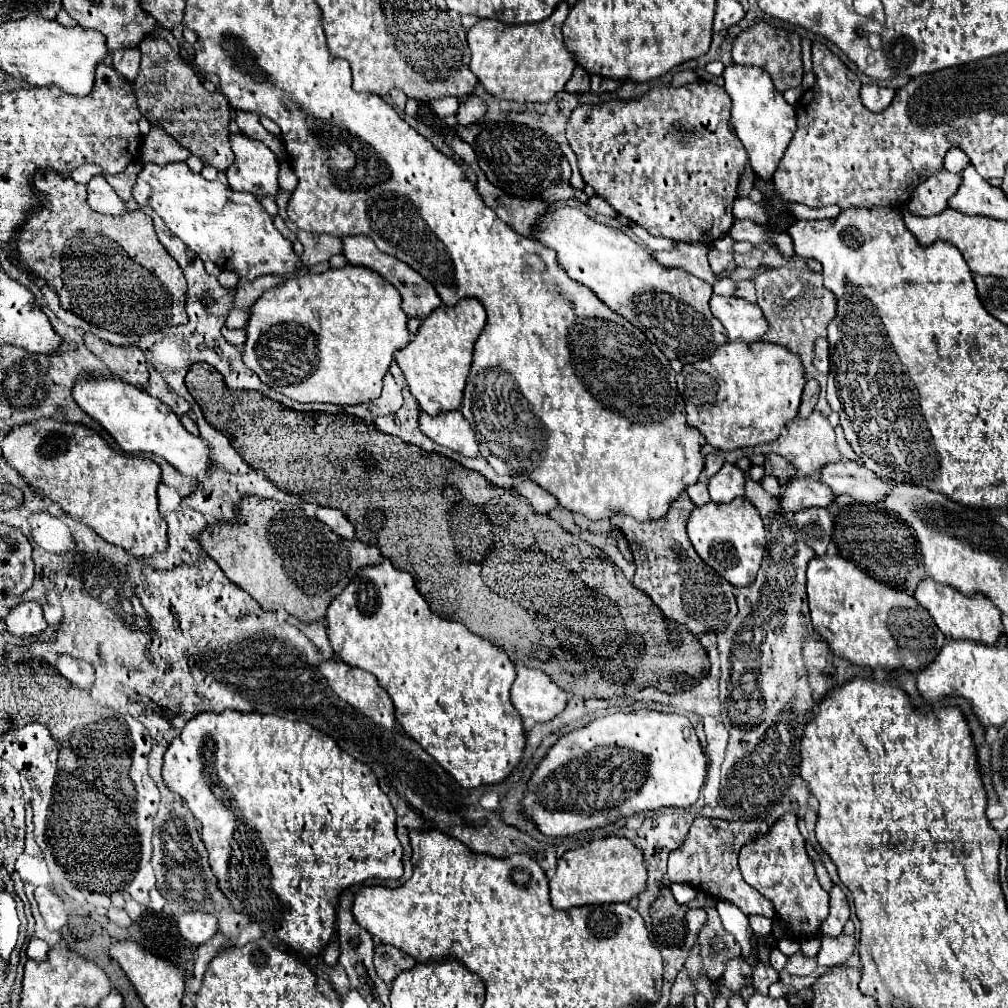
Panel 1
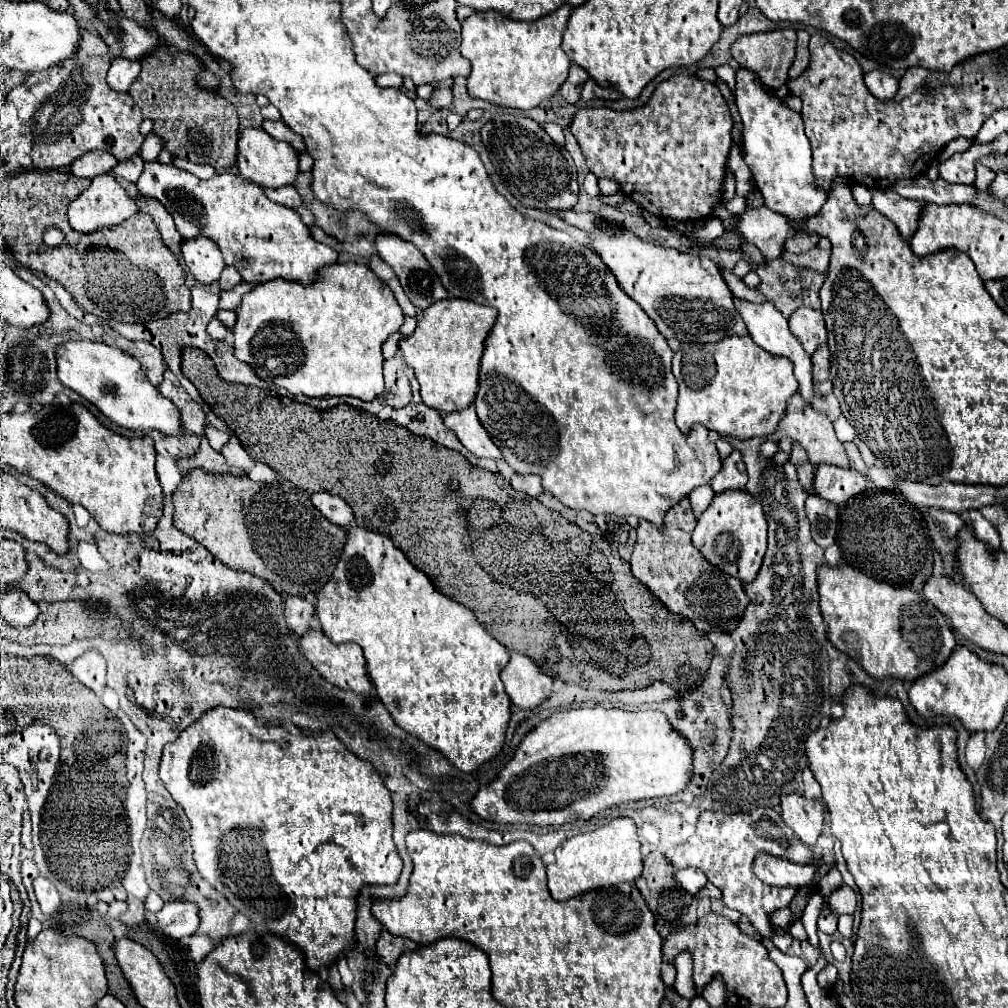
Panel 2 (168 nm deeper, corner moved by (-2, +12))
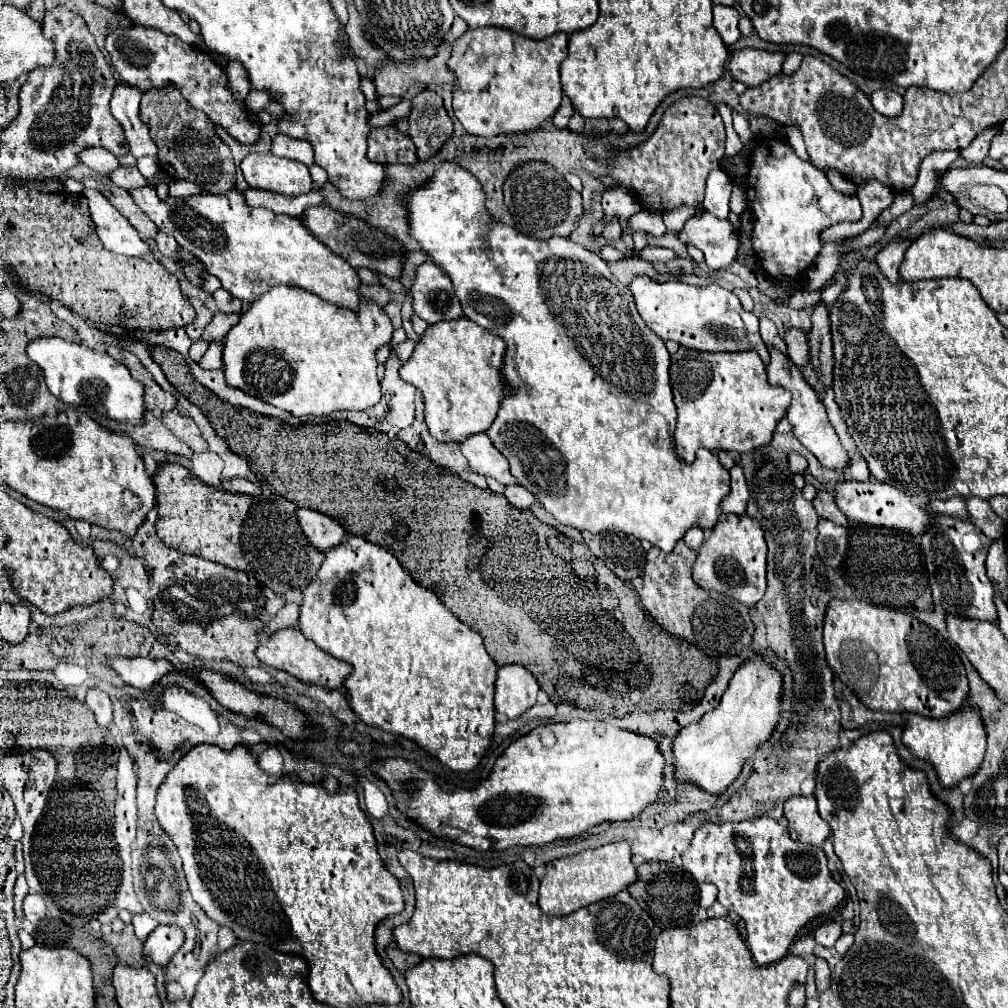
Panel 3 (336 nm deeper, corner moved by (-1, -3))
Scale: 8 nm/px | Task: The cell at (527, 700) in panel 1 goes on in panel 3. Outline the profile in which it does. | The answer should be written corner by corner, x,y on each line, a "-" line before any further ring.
508,664
498,668
494,696
496,712
508,718
520,718
526,710
530,710
536,704
538,692
540,686
536,678
524,666

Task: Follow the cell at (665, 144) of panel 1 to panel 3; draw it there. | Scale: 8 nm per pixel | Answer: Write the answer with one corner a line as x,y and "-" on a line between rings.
686,96
664,112
648,140
634,148
612,150
610,178
616,186
632,192
642,210
668,212
680,206
698,208
704,200
706,178
724,158
724,122
714,104
700,96

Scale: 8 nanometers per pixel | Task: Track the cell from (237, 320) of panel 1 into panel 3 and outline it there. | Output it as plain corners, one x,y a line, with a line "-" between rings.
214,340
210,342
208,352
202,356
202,360
198,362
202,368
206,370
214,370
214,368
222,368
222,342

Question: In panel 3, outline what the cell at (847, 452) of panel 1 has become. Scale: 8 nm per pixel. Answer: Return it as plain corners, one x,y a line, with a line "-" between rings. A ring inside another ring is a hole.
932,514
930,528
920,536
920,544
926,556
926,570
930,578
930,588
934,602
940,604
946,612
954,616
970,616
976,620
988,620
996,622
996,606
992,600
992,584
986,576
986,554
988,548
992,546
992,540
978,530
972,522
964,522
952,516
942,516
942,514
-
974,532
980,536
980,548
974,552
966,552
962,548
962,536

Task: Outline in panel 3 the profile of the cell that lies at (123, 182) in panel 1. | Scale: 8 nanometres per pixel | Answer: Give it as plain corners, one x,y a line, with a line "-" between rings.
120,166
118,170
114,170
114,172
110,174
110,180
112,180
116,186
124,188
124,190
142,188
142,186
148,184
146,178
138,172
138,168
126,168
126,166

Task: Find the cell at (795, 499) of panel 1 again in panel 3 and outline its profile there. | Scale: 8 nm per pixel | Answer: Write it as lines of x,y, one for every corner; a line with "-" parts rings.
844,480
834,486
836,492
836,502
838,508
846,514
848,520
860,522
860,524
870,524
870,526
886,526
886,528
898,528
906,530
912,534
922,534
926,526
930,524
930,512
928,508
920,508
918,504
912,502
908,494
902,490
882,484
882,482
856,482
856,480

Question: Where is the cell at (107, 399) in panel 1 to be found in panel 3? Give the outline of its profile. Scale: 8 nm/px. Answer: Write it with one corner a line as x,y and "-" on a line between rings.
38,338
26,348
26,354
44,370
50,392
70,406
86,406
110,420
134,426
144,424
144,384
130,376
130,370
108,354
98,354
84,344
72,344
60,338

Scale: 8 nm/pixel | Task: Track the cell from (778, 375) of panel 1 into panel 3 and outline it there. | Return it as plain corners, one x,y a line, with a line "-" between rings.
680,346
672,356
670,384
678,408
674,444
678,456
688,464
698,448
750,452
766,446
790,406
790,392
768,384
764,362
754,350
698,352

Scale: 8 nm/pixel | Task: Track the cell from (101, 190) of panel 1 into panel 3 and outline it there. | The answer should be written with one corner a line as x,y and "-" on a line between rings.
84,190
90,204
90,220
102,246
124,256
144,256
150,248
142,242
138,230
102,196
98,190

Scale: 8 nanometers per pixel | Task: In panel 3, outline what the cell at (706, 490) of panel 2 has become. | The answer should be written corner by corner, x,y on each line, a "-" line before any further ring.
688,528
686,534
684,534
684,542
692,550
698,550
702,546
702,540
704,540
704,530
702,528

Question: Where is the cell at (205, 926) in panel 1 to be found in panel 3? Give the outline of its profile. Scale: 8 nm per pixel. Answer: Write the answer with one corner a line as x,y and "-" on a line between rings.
156,926
144,942
144,956
160,966
166,966
182,944
184,944
182,928

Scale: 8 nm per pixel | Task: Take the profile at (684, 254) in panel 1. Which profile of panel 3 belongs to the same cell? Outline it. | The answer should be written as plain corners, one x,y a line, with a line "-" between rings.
760,318
760,334
762,334
762,340
764,340
768,346
776,346
780,352
786,354
786,344
784,344
784,340
780,340
778,330
776,330
776,326
774,326
772,320

